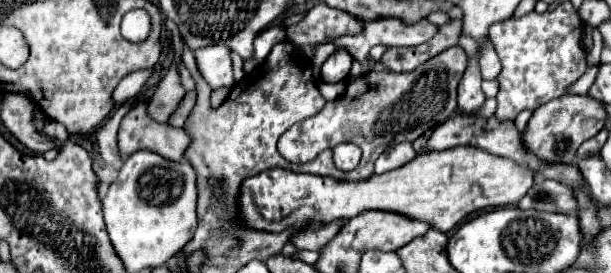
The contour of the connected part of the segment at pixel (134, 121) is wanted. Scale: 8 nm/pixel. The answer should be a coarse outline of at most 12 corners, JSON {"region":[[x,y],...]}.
{"region":[[139,104],[121,120],[117,146],[181,160],[191,138],[147,116]]}

